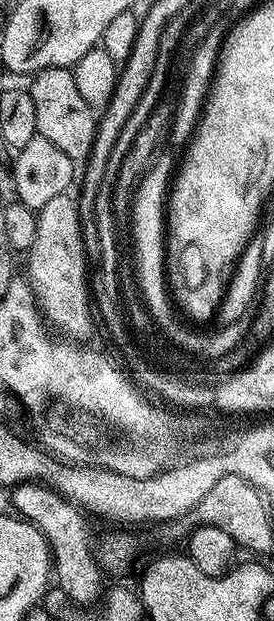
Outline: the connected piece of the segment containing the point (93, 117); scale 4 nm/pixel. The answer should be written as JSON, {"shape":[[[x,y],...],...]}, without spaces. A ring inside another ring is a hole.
{"shape":[[[47,67],[35,72],[31,76],[30,86],[27,88],[34,103],[34,114],[38,123],[36,134],[46,137],[70,157],[73,168],[83,169],[90,157],[90,145],[94,143],[94,133],[98,122],[97,112],[90,109],[78,94],[74,85],[72,72],[67,67]]]}

